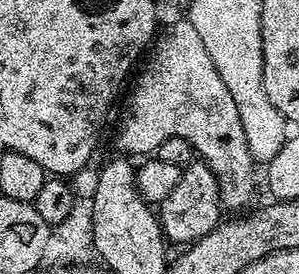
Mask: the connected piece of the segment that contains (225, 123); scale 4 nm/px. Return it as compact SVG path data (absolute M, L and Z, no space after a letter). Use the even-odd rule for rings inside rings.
M182 19L172 22L163 31L161 28L145 61L118 125L118 151L144 157L157 152L160 143L166 139L188 139L216 175L223 206L234 209L232 211L241 210L238 208L246 206L254 193L256 163L247 149L236 103L217 74L196 27L188 19Z

